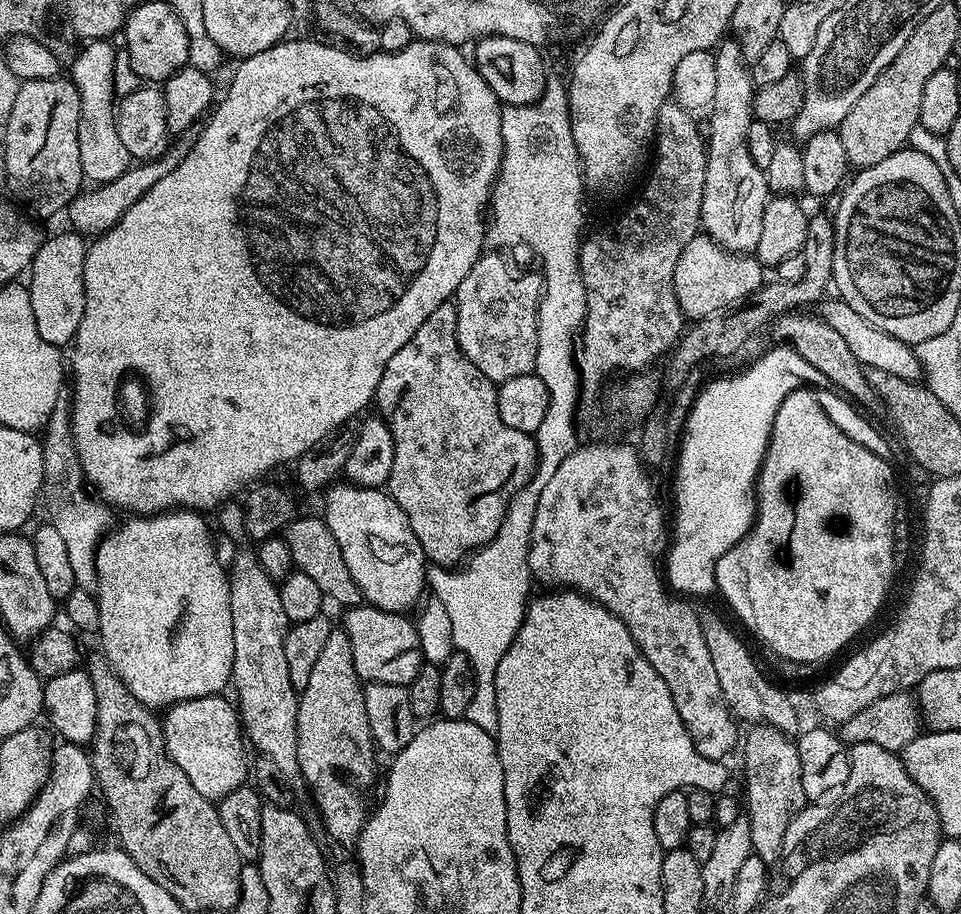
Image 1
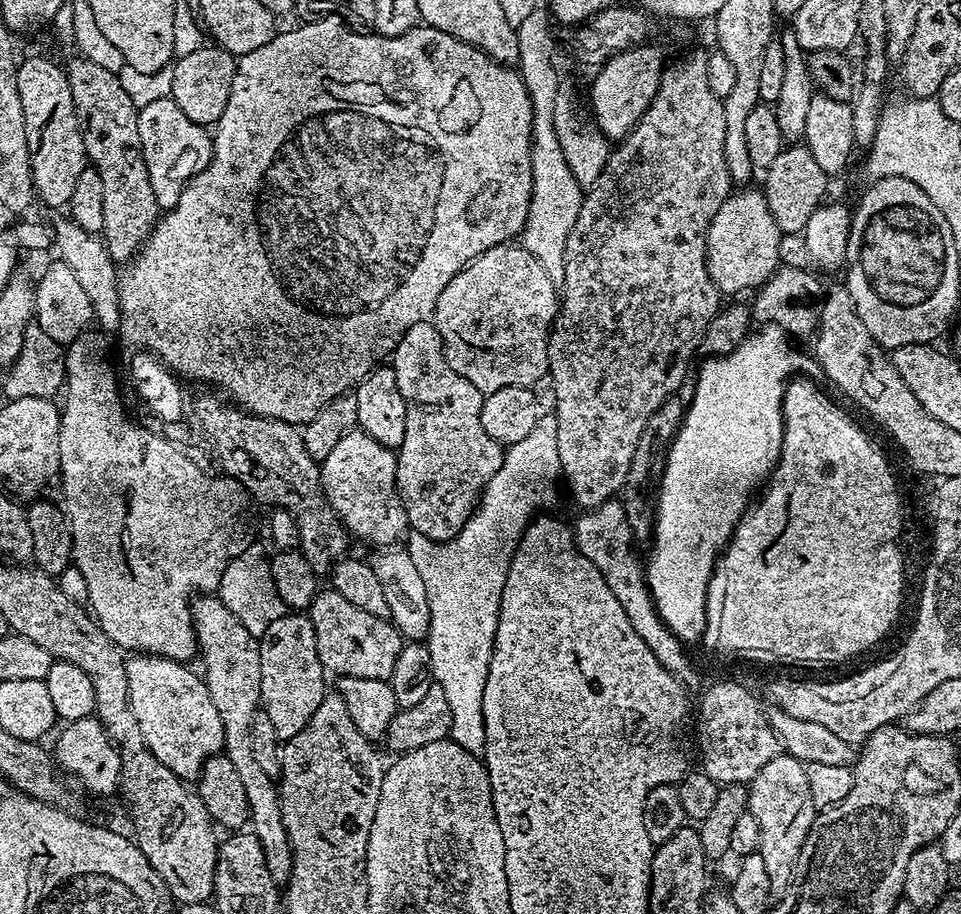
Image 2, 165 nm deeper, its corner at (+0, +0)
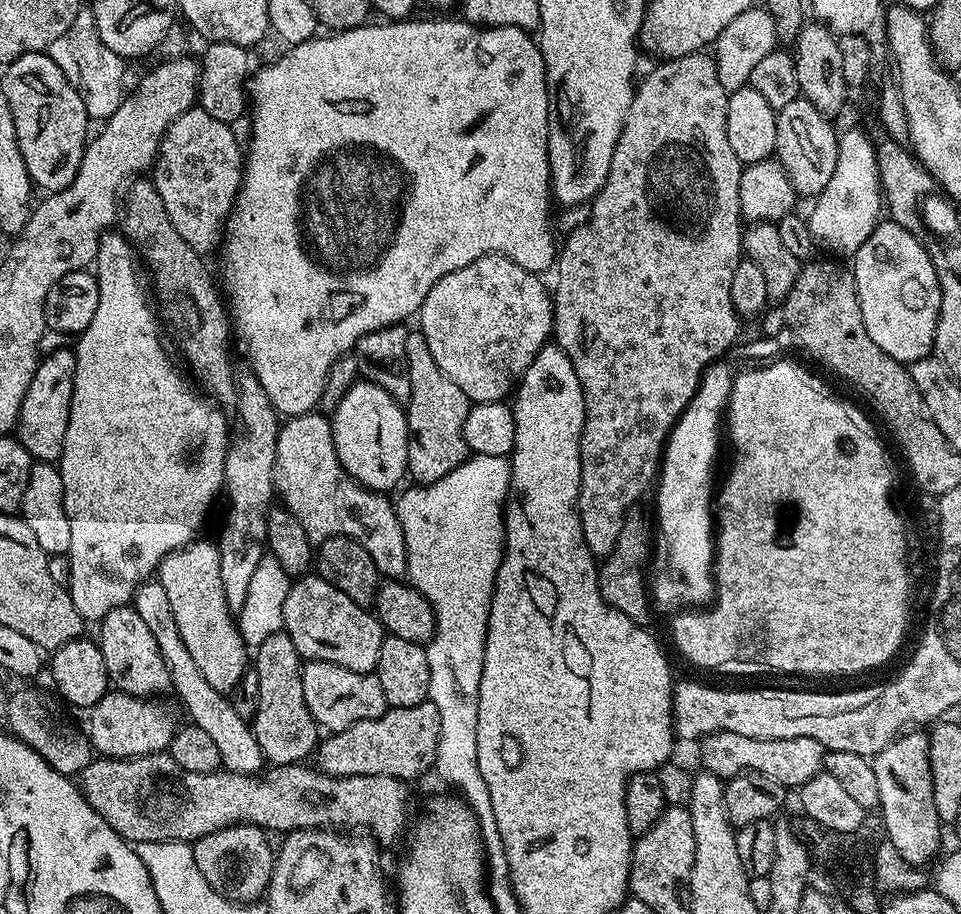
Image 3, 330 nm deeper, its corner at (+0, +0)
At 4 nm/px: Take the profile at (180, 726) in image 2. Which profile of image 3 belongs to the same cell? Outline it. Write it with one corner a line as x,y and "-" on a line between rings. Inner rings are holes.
125,606
110,610
99,620
98,628
98,643
106,662
108,679
119,691
141,698
154,698
158,692
169,691
170,674
166,670
166,662
162,662
158,642
154,642
150,626
138,618
135,608

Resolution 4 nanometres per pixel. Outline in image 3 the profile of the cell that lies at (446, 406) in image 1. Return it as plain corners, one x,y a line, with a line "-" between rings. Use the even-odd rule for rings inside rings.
419,330
409,331
404,351
410,374
410,398
406,405
408,417
408,471
417,485
433,484
438,478
450,474
467,460
470,453
464,441
464,427
470,401
434,362
430,346

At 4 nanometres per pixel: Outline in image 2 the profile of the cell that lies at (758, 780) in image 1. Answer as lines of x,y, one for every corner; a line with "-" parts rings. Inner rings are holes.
779,754
758,771
747,785
748,811
754,814
760,831
760,857
770,873
773,893
784,894
792,880
796,863
801,863
804,843
818,815
815,802
810,798
808,769
801,760

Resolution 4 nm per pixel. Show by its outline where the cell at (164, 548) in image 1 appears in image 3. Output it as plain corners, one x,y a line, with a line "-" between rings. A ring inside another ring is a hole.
106,230
102,233
98,242
98,254
94,261
94,275
98,282
98,310
94,310
94,318
90,318
90,326
86,326
86,330
79,333
77,340
80,341
77,344
75,341
74,344
76,369
70,402
70,422
66,426
66,442
62,446
58,467
62,474
66,518
70,518
70,550
66,554
70,564
70,578
67,589
72,595
74,606
80,611
80,616
85,622
99,622
110,610
125,607
136,595
136,589
151,577
148,575
151,572
153,575
159,569
164,557
174,550
193,543
201,535
200,527
203,526
212,503
215,502
216,496
218,500
224,486
224,453
228,451
230,443
228,420
220,413
223,411
209,397
193,387
189,377
182,371
181,365
179,363
176,365
172,361
171,354
164,349
164,340
160,337
161,321
158,319
157,309
153,305
152,309
148,305
147,298
144,297
139,271
141,272
138,267
138,253
128,240
116,230

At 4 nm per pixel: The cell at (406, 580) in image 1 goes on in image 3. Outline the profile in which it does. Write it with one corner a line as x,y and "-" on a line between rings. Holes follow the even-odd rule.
363,378
357,379
356,383
350,386
350,390
346,390
342,402
338,402
330,419
338,462
342,462
346,474
355,478
363,488
388,494
400,479
405,479
408,471
408,417
402,405
390,394
386,394
382,386

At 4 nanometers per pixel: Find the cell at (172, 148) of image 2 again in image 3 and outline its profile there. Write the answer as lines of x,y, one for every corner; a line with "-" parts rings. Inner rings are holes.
193,106
168,127
160,143
160,150
156,153
154,183
158,198
162,198
162,206
166,206
166,214
170,214
174,222
174,230
182,234
182,242
201,254
209,254
221,247
225,221
232,213
236,193
240,191
242,140
240,144
239,138
232,131
233,125
218,122
218,118
210,118
206,110

